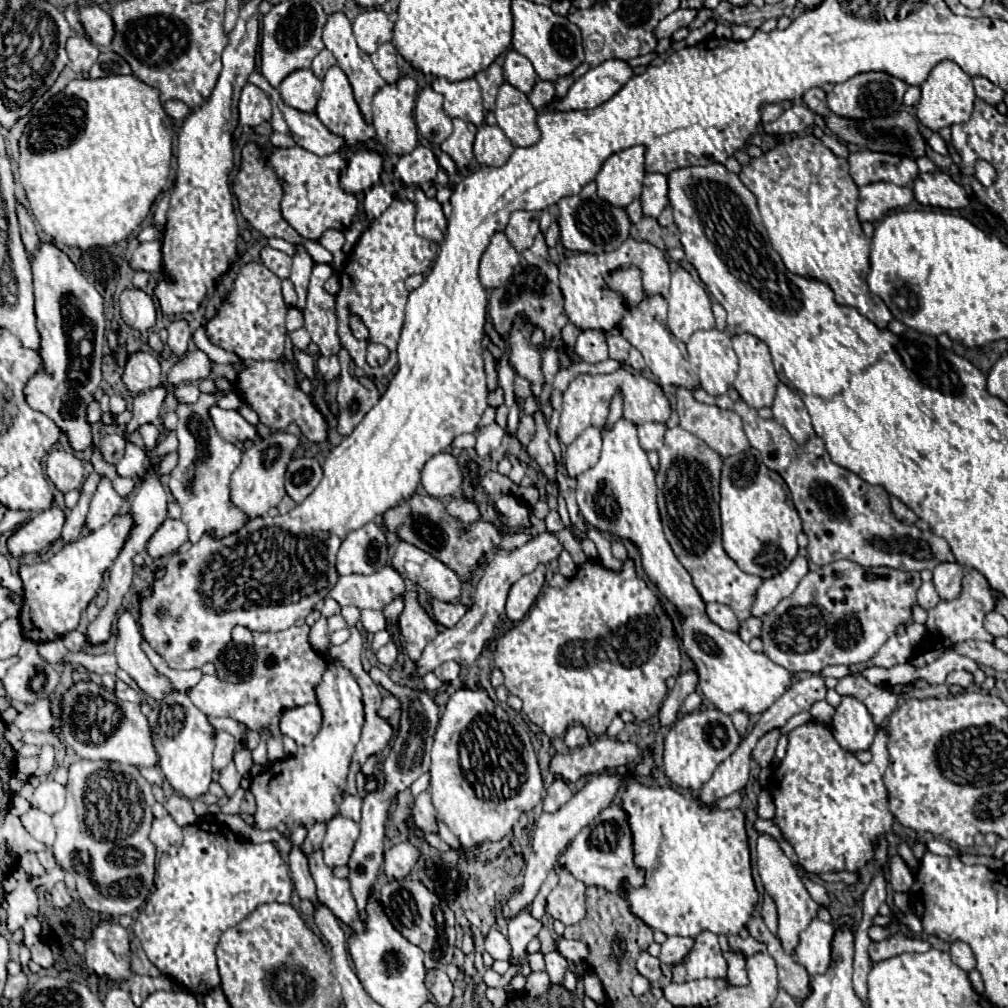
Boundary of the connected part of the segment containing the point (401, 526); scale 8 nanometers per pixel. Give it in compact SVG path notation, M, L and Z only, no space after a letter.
M412 495L410 501L404 501L402 505L390 509L384 513L384 523L390 531L396 531L402 541L410 541L412 545L428 551L436 559L440 559L444 565L448 565L460 581L466 581L472 571L476 569L476 559L490 549L504 549L514 551L522 545L526 545L532 535L528 531L514 531L514 529L498 529L490 521L478 521L470 529L462 525L460 521L454 521L444 509L444 503L430 495Z

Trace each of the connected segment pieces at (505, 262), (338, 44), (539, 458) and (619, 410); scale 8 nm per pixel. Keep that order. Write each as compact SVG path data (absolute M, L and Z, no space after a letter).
M496 231L490 239L490 245L486 247L482 259L480 259L480 281L486 289L496 289L504 285L516 263L520 261L520 255L510 245L506 235L502 231Z
M336 11L332 15L328 15L328 21L324 25L324 31L322 31L322 39L324 39L324 45L326 49L330 49L340 65L340 69L348 75L348 81L354 89L354 97L356 97L356 103L358 107L362 109L364 113L364 119L368 123L372 123L372 113L370 113L370 101L372 101L372 95L386 83L380 73L376 71L376 67L372 65L370 61L370 55L364 53L358 45L356 45L356 39L354 39L354 33L352 33L352 25L350 25L350 19L342 13L342 11Z
M536 413L534 419L536 419L536 435L534 435L534 441L530 441L530 445L526 449L528 449L530 457L534 457L536 463L544 469L544 475L548 479L554 479L556 469L554 469L554 455L548 447L548 435L550 435L548 427L546 427L546 421L540 413Z
M620 389L616 392L615 396L610 403L610 411L607 418L607 422L603 428L603 431L606 431L616 423L621 418L623 414L623 396L620 393Z

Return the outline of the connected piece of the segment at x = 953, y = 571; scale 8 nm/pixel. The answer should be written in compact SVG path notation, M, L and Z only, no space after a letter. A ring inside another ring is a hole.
M954 561L938 563L932 573L934 573L932 581L934 581L934 587L936 587L940 599L954 599L960 593L960 581L962 581L964 569L958 563L954 563Z

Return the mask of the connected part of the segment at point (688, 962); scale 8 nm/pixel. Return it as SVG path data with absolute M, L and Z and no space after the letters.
M700 931L694 937L694 945L688 955L670 965L672 981L686 983L704 977L724 977L726 975L726 961L718 947L718 935L710 931Z

